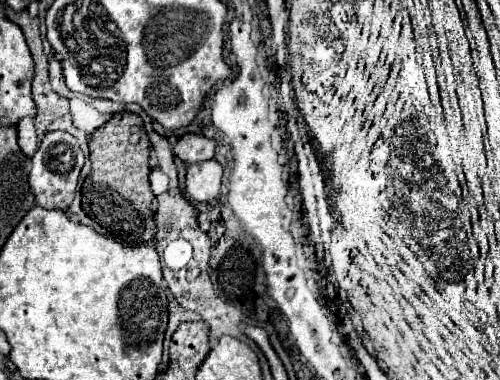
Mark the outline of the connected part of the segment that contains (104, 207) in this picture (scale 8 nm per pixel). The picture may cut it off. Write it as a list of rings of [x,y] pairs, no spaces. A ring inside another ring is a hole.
[[[122,110],[114,114],[104,126],[90,136],[92,170],[82,184],[82,208],[104,230],[122,242],[148,242],[156,234],[154,214],[150,204],[154,194],[150,190],[148,154],[150,142],[140,116]]]

